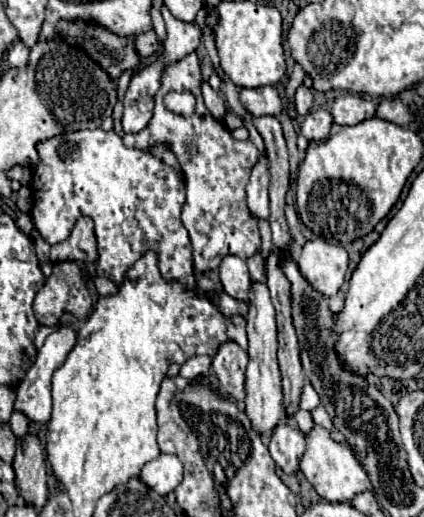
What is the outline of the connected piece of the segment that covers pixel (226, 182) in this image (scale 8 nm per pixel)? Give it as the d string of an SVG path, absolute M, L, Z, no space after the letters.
M196 53L186 55L182 61L180 91L188 91L196 97L196 109L192 115L178 115L164 105L164 95L156 95L154 115L150 123L140 133L124 135L124 145L134 149L150 151L150 147L164 143L178 159L178 165L186 177L186 203L182 207L182 223L190 233L194 267L208 273L220 265L226 255L242 257L244 261L258 253L260 233L258 223L246 207L246 185L252 167L258 161L256 145L248 141L238 141L230 129L212 113L208 113L200 97L200 61Z

